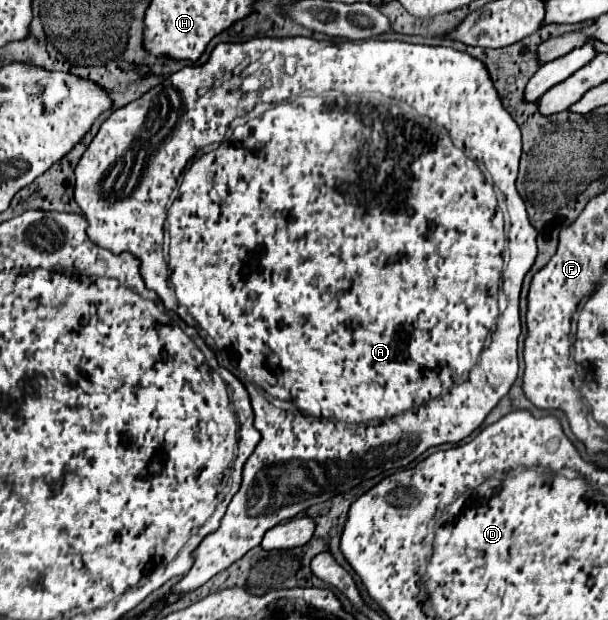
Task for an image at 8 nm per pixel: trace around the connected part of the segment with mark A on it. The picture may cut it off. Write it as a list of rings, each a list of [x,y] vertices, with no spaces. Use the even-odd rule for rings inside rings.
[[[255,37],[251,39],[251,41],[247,41],[247,43],[219,43],[219,45],[213,49],[213,53],[211,53],[211,57],[209,57],[209,61],[207,61],[205,65],[201,65],[201,67],[183,67],[181,71],[177,71],[177,73],[173,73],[169,79],[165,79],[161,85],[157,85],[155,89],[147,91],[141,99],[131,101],[131,103],[125,105],[123,109],[113,111],[111,117],[101,125],[99,133],[95,135],[95,139],[91,141],[91,145],[87,147],[87,151],[83,153],[79,165],[77,165],[77,169],[75,169],[75,177],[77,177],[77,183],[75,183],[75,201],[79,203],[81,211],[85,213],[87,223],[89,223],[89,229],[87,229],[89,239],[91,239],[91,241],[97,241],[97,245],[101,245],[101,247],[113,251],[115,255],[119,255],[119,253],[123,253],[123,251],[129,251],[129,253],[133,253],[135,257],[139,257],[141,260],[140,272],[145,285],[158,295],[161,301],[163,301],[165,308],[176,313],[188,313],[188,309],[191,311],[191,315],[195,317],[195,321],[201,325],[201,329],[205,329],[205,331],[209,333],[209,337],[213,337],[213,341],[215,341],[215,345],[217,345],[217,351],[219,351],[221,357],[227,361],[227,365],[229,365],[231,369],[239,369],[239,373],[243,373],[243,375],[245,375],[245,381],[251,385],[251,387],[247,387],[247,391],[249,391],[251,405],[253,405],[253,411],[255,411],[255,429],[261,433],[259,445],[255,447],[253,455],[251,455],[251,457],[247,459],[247,463],[245,463],[241,489],[237,491],[237,495],[235,495],[233,501],[229,503],[229,509],[227,509],[227,513],[225,513],[225,517],[223,517],[223,521],[221,521],[221,529],[217,529],[215,533],[211,533],[211,537],[205,537],[205,539],[203,539],[203,545],[199,545],[199,549],[195,551],[195,565],[191,567],[191,571],[189,571],[177,585],[173,585],[173,591],[175,591],[175,593],[195,591],[197,587],[201,587],[203,583],[207,583],[213,575],[217,575],[219,571],[227,569],[231,563],[235,563],[237,559],[241,559],[247,551],[251,551],[253,547],[257,547],[257,545],[261,543],[261,539],[263,539],[263,535],[265,535],[267,529],[275,527],[275,525],[281,523],[281,521],[293,519],[293,517],[299,515],[299,513],[305,513],[311,505],[323,503],[323,501],[327,501],[327,499],[331,499],[331,497],[335,497],[335,495],[339,495],[339,493],[345,493],[345,491],[353,489],[355,485],[359,485],[359,481],[377,477],[377,475],[381,475],[381,473],[385,473],[385,471],[405,469],[405,467],[409,467],[417,457],[421,457],[429,447],[437,447],[437,445],[443,445],[443,443],[459,443],[461,439],[469,437],[469,435],[483,423],[483,419],[489,415],[489,411],[501,401],[501,397],[505,397],[505,395],[509,393],[511,385],[513,385],[515,379],[517,379],[517,369],[519,369],[519,367],[517,367],[517,339],[519,339],[519,335],[521,335],[519,291],[521,291],[521,283],[523,283],[525,273],[531,269],[531,265],[533,265],[533,261],[535,261],[535,257],[537,257],[537,243],[535,243],[537,233],[535,233],[535,227],[529,223],[529,217],[527,217],[523,199],[519,197],[519,193],[517,193],[517,189],[515,189],[519,157],[521,157],[519,127],[515,125],[515,121],[511,119],[511,115],[503,109],[503,105],[501,105],[501,101],[499,101],[499,95],[495,93],[495,87],[493,87],[491,79],[487,77],[487,69],[483,69],[483,63],[481,63],[481,61],[475,61],[471,55],[461,53],[461,51],[455,51],[455,49],[451,49],[451,47],[409,45],[409,43],[403,43],[403,41],[379,41],[379,39],[331,43],[331,41],[315,41],[315,39],[307,39],[307,37]],[[289,55],[295,57],[295,75],[291,75],[291,77],[281,73],[281,67],[284,64],[285,57],[289,57]],[[251,63],[252,69],[254,69],[256,65],[256,68],[258,67],[257,69],[262,70],[262,75],[260,71],[260,77],[263,77],[264,80],[266,78],[267,97],[263,97],[263,101],[265,101],[265,103],[279,103],[279,105],[277,105],[275,109],[269,109],[269,111],[263,113],[261,117],[249,121],[247,125],[237,127],[237,129],[233,131],[233,137],[231,137],[229,141],[225,141],[225,133],[227,133],[227,127],[231,125],[231,121],[233,121],[235,117],[241,117],[241,115],[245,115],[245,113],[249,111],[249,107],[240,106],[242,100],[244,100],[245,94],[239,89],[239,87],[241,87],[241,77],[239,77],[239,75],[241,74],[242,68],[246,67],[247,64],[249,66]],[[451,135],[453,135],[453,137],[465,137],[465,139],[463,139],[463,141],[465,141],[465,151],[463,151],[463,149],[457,149],[457,147],[451,143]],[[213,143],[219,143],[217,151],[207,153],[207,155],[201,155],[201,157],[195,159],[195,155],[197,155],[205,145],[213,145]],[[191,159],[195,159],[195,161],[193,161],[191,167],[187,169],[187,173],[185,173],[185,177],[183,177],[183,183],[181,183],[181,189],[179,189],[179,197],[173,202],[173,205],[170,206],[167,213],[167,201],[169,201],[169,197],[171,197],[171,191],[175,189],[179,175],[183,173],[183,169],[187,167],[187,163],[189,163]],[[475,161],[481,163],[481,165],[485,165],[485,169],[487,169],[489,175],[491,175],[492,182],[485,177],[485,173],[479,169],[479,165],[477,165]],[[137,167],[141,167],[139,179],[131,177],[131,169],[137,169]],[[165,219],[167,219],[168,222],[167,231],[169,235],[171,235],[169,269],[171,269],[171,283],[173,283],[173,287],[175,287],[175,293],[173,289],[170,289],[171,284],[167,281],[169,278],[168,265],[163,254]],[[500,289],[503,289],[507,303],[509,303],[509,307],[505,309],[505,313],[501,313],[498,309]],[[491,325],[495,325],[495,333],[491,335],[491,343],[487,345],[487,349],[483,349]],[[471,361],[477,361],[477,363],[475,363],[475,369],[469,371],[469,363],[471,363]],[[295,461],[307,461],[307,463],[315,461],[315,465],[319,465],[319,473],[323,473],[323,489],[319,489],[319,493],[315,493],[315,497],[299,497],[299,501],[291,501],[291,497],[287,497],[287,493],[283,493],[283,489],[279,489],[279,481],[275,481],[275,473],[271,473],[271,469],[279,469],[279,465],[295,465]]]

